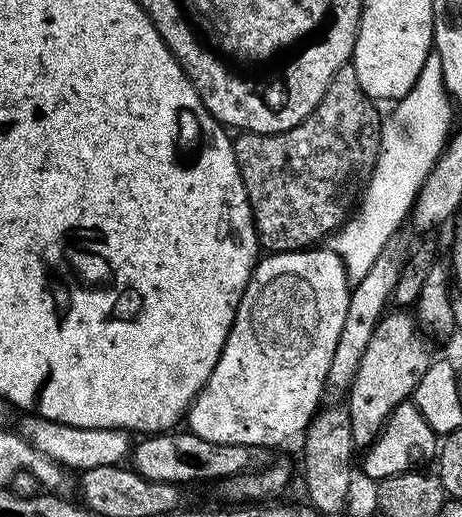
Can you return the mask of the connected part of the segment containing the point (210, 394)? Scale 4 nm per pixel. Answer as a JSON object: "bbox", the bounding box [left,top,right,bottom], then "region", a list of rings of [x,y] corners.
{"bbox":[185,249,353,449],"region":[[[304,249],[302,251],[276,251],[267,253],[256,262],[254,271],[251,272],[251,279],[247,282],[245,293],[237,305],[237,313],[233,325],[229,329],[229,337],[223,346],[221,357],[209,373],[209,381],[199,390],[195,400],[191,402],[185,416],[186,426],[197,437],[205,437],[205,441],[214,443],[236,443],[246,447],[265,447],[274,449],[278,443],[291,439],[294,435],[302,436],[321,407],[319,398],[324,398],[327,386],[327,374],[329,373],[329,361],[333,361],[333,353],[337,349],[337,337],[341,337],[341,329],[345,326],[345,313],[349,309],[349,297],[353,284],[347,277],[346,265],[342,258],[333,251],[326,249]]]}

